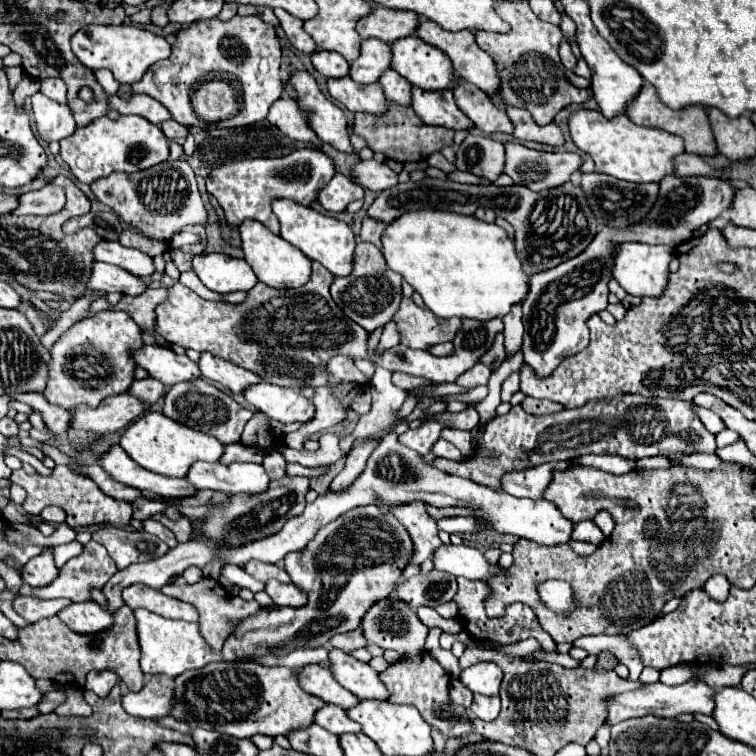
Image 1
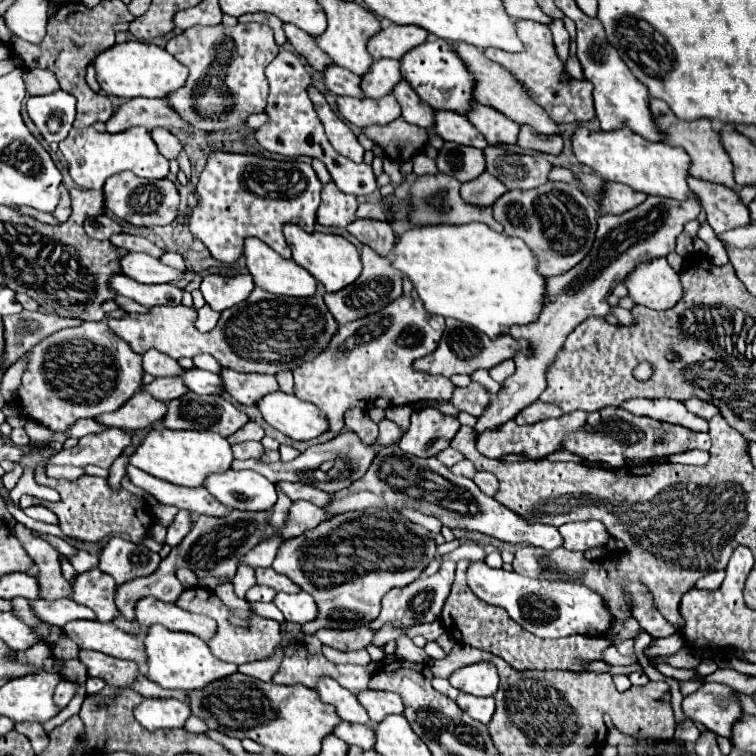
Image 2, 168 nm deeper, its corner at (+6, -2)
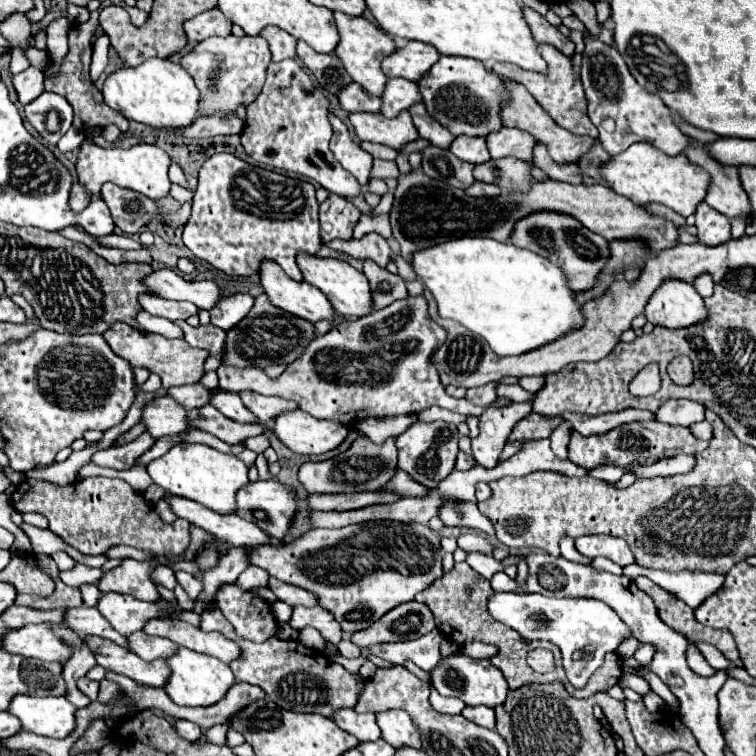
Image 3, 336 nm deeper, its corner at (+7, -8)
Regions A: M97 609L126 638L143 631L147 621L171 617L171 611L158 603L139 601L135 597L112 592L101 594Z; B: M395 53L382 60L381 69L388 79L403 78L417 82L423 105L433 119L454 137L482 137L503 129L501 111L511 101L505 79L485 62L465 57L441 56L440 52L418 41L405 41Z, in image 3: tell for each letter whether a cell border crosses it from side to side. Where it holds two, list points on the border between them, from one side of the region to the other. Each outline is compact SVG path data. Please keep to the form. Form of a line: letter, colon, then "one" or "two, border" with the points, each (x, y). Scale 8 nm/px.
A: one
B: two, border (440, 55), (425, 75), (416, 81)

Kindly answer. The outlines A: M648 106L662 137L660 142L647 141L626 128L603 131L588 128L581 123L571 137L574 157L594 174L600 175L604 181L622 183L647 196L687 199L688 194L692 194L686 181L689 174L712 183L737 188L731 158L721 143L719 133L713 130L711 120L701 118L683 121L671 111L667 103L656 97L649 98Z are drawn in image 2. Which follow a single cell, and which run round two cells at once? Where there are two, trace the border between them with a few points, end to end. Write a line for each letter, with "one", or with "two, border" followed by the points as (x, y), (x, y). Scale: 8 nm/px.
A: two, border (660, 141), (669, 145), (680, 146), (686, 152), (689, 158), (689, 173)

